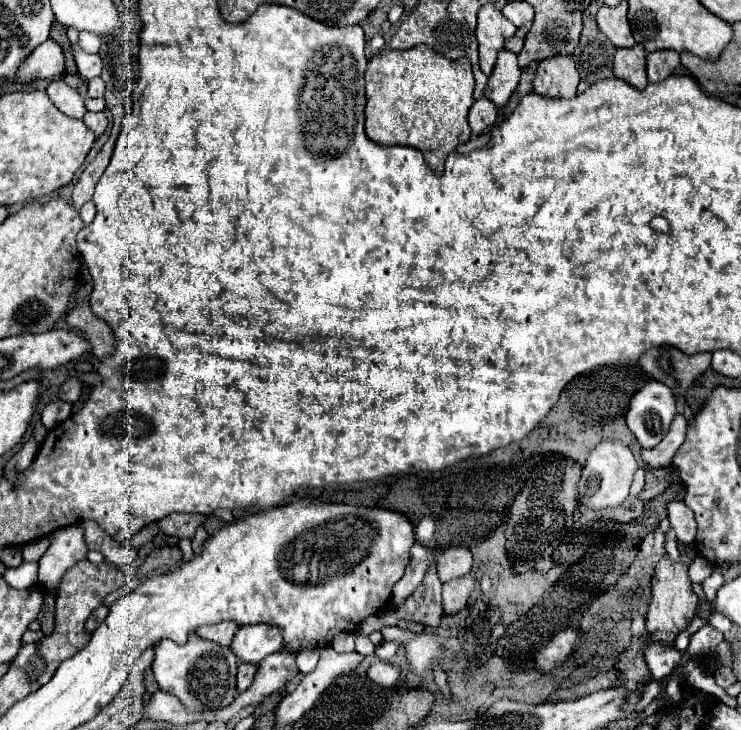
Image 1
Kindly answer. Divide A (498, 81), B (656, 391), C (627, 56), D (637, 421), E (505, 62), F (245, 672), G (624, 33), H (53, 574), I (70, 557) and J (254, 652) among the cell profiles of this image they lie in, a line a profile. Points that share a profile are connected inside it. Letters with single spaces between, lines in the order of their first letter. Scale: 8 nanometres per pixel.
A E
B D
C
F
G
H I
J

